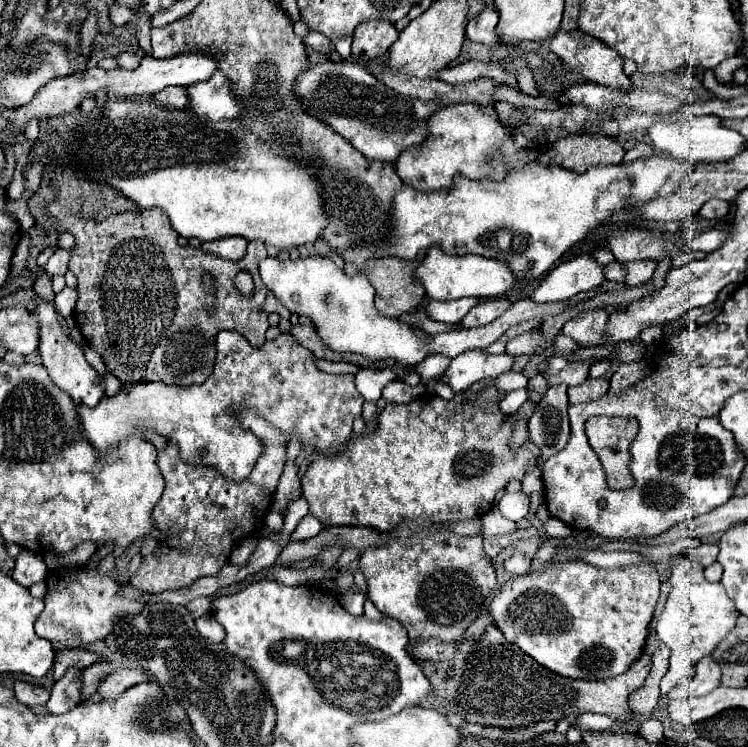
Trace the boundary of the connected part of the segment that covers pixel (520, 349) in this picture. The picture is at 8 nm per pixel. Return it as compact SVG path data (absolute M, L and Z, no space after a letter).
M531 330L519 336L513 336L507 340L505 352L511 356L521 356L521 354L533 354L537 346L543 346L543 338L539 334L539 330Z

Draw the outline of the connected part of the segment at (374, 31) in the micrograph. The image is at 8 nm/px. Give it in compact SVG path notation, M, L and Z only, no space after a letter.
M381 20L363 22L353 34L353 56L357 56L363 62L379 58L391 48L397 36L399 34L395 26L389 22L381 22Z

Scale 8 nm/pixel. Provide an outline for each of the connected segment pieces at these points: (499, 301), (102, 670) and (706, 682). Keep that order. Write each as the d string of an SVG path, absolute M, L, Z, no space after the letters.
M495 298L495 300L485 300L481 304L477 304L475 308L469 310L469 314L461 320L463 328L477 328L477 326L485 326L493 320L497 320L507 308L511 306L509 300L505 298Z
M97 662L83 670L83 674L81 674L81 702L87 702L97 692L97 686L99 686L101 678L107 676L107 672L109 672L109 666L105 662Z
M705 656L703 660L699 660L699 664L695 668L695 674L691 676L691 680L679 684L675 688L675 692L669 694L669 698L673 698L673 696L687 698L687 696L707 694L707 692L711 692L711 688L719 686L719 678L721 678L719 664L713 660L713 656Z

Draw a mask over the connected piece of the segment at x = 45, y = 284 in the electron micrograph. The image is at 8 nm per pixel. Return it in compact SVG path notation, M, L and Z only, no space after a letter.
M39 276L33 284L33 290L37 296L41 296L43 300L51 300L53 292L51 292L51 278L49 276Z

